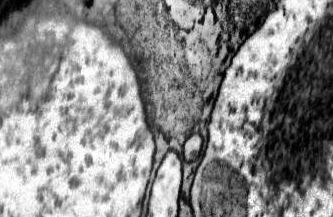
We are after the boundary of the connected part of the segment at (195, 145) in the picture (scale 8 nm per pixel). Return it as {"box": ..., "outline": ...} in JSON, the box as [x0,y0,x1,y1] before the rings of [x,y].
{"box":[182,134,202,162],"outline":[[[192,134],[192,136],[184,142],[184,152],[182,152],[182,156],[184,156],[186,162],[192,162],[192,160],[196,160],[196,158],[200,156],[200,150],[202,150],[202,136],[200,136],[200,134]]]}

